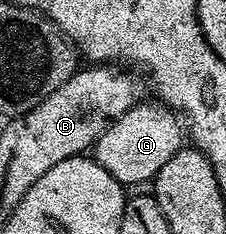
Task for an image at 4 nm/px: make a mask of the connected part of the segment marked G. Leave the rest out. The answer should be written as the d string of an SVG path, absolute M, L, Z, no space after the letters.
M138 103L117 121L112 121L103 135L99 135L97 144L91 150L93 160L122 187L153 179L159 167L163 167L163 163L171 159L171 155L183 148L183 125L178 114L160 103L152 104Z

